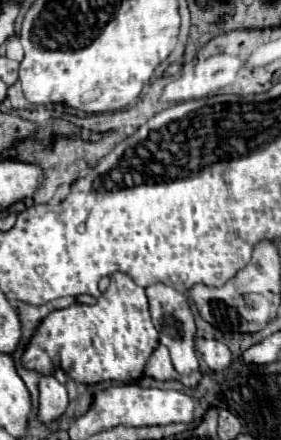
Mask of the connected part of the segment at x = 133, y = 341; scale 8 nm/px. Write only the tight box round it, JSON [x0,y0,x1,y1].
[22,274,158,384]

